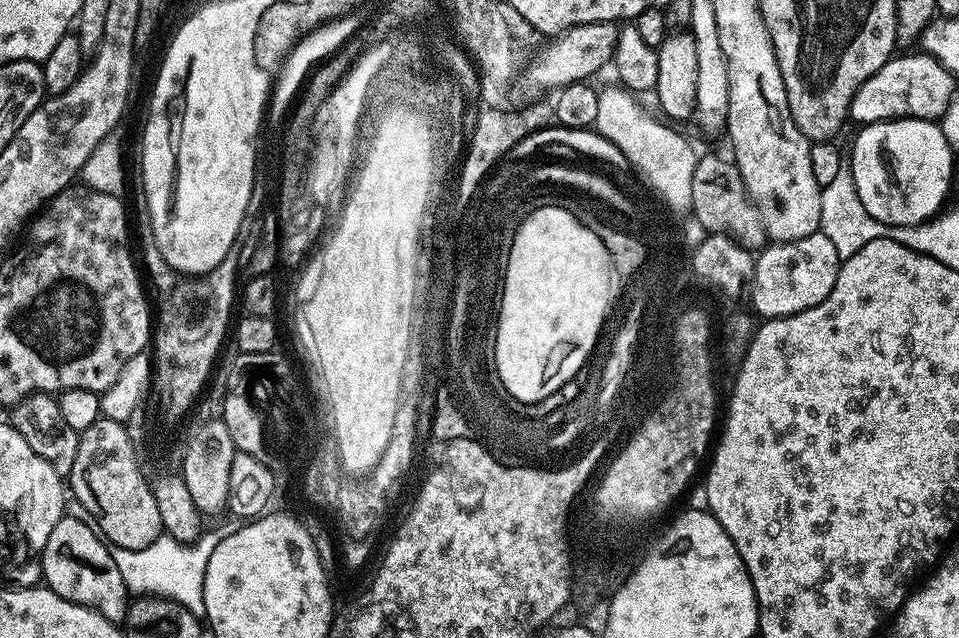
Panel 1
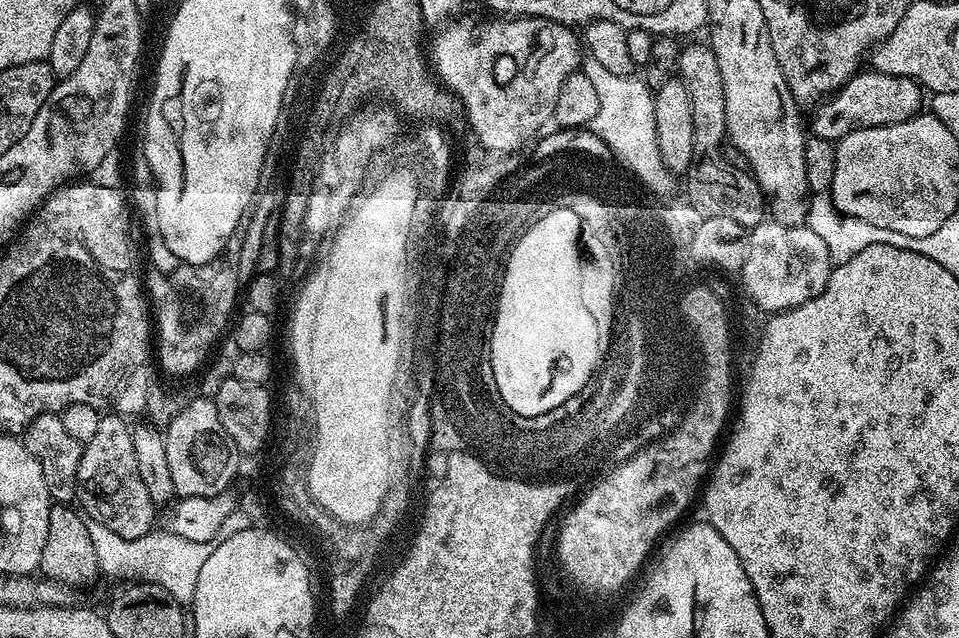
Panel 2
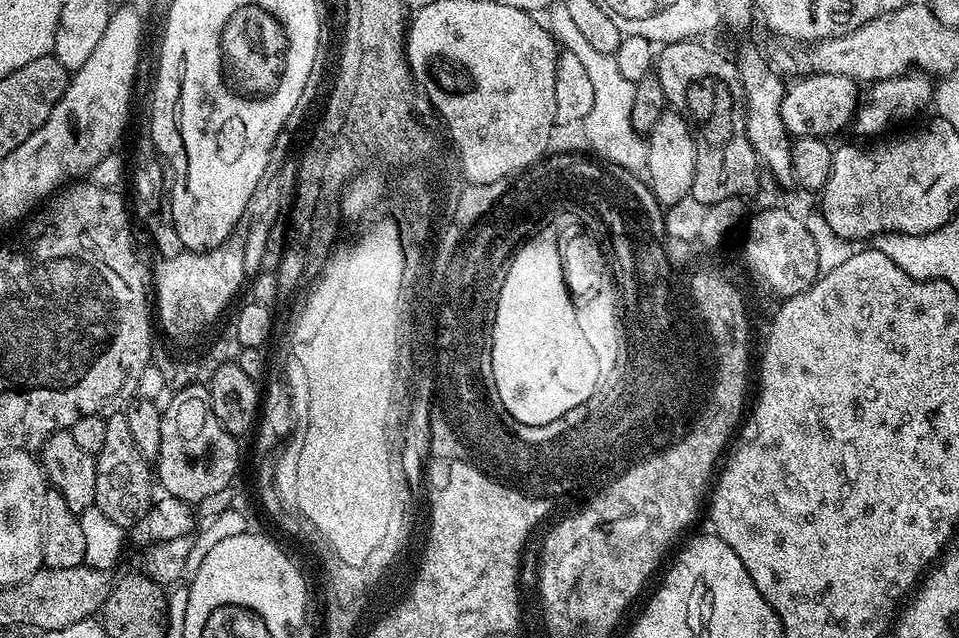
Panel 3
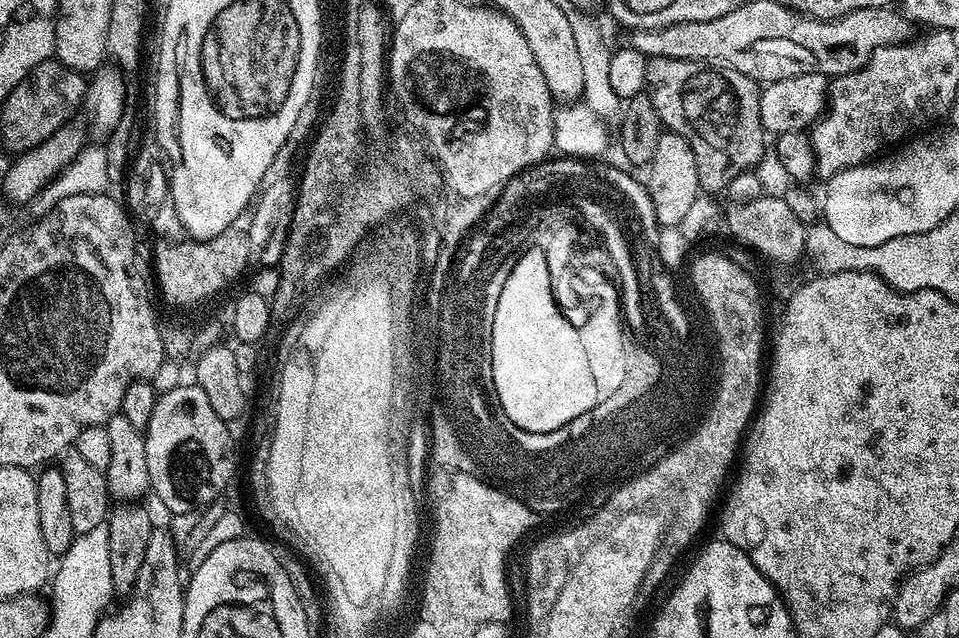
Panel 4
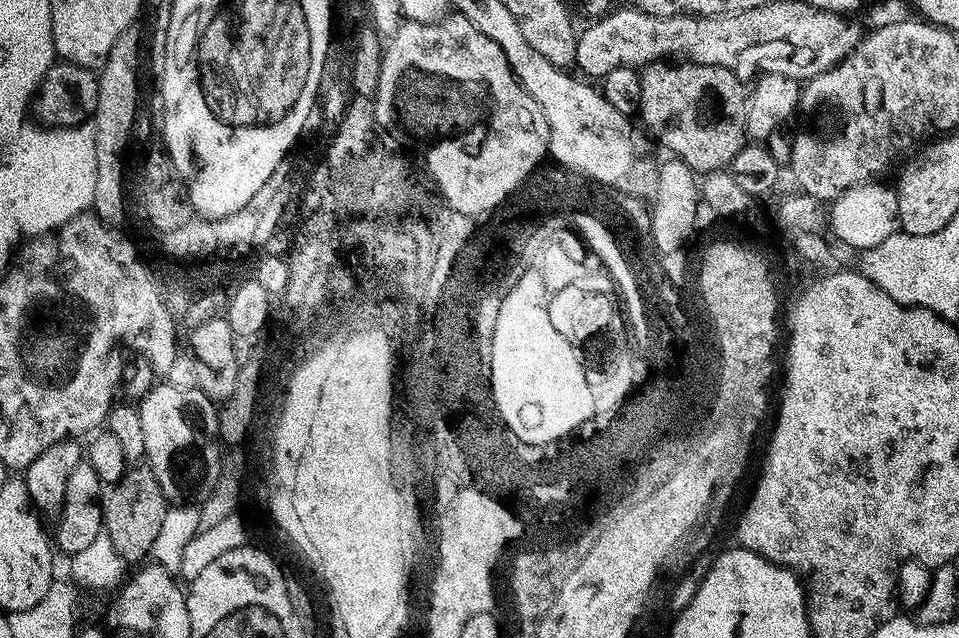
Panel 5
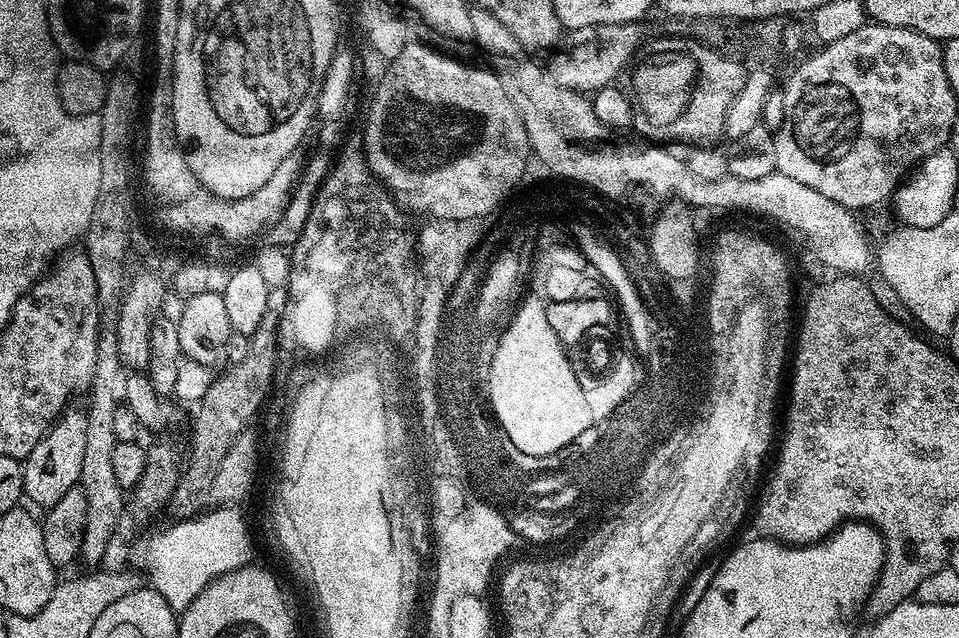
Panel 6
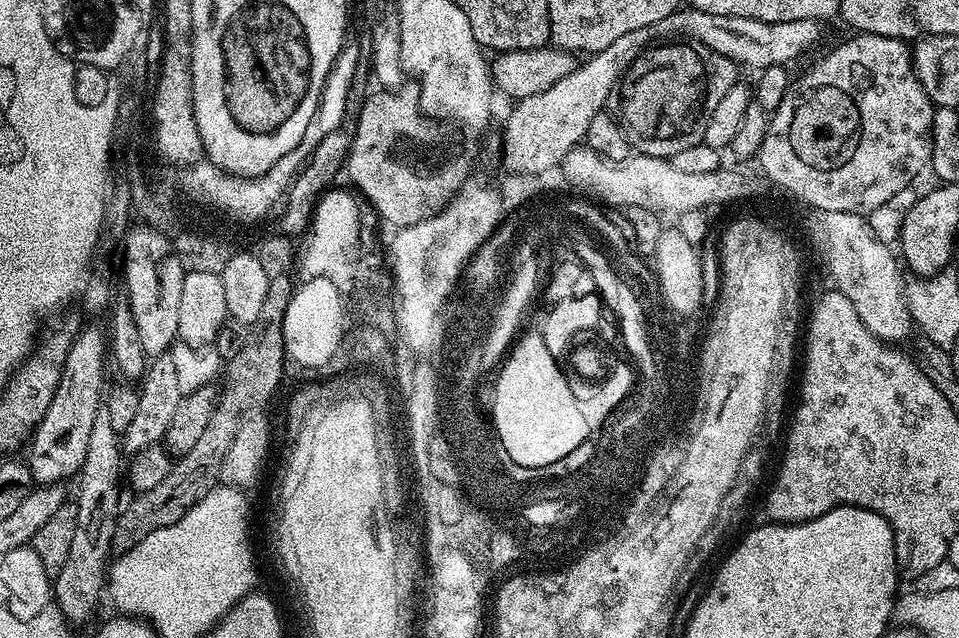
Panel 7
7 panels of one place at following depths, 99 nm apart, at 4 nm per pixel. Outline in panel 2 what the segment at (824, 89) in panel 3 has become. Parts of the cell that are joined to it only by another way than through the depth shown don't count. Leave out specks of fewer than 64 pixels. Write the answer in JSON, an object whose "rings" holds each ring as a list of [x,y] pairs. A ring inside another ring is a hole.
{"rings":[[[875,70],[861,71],[813,111],[817,112],[812,116],[811,135],[835,142],[854,130],[906,122],[921,111],[923,95],[920,85],[905,76],[891,76]]]}

